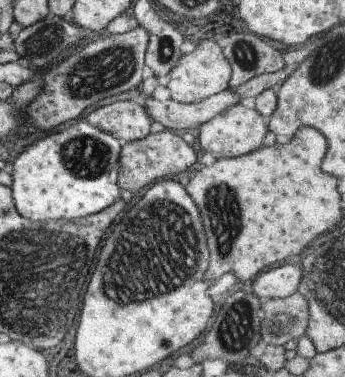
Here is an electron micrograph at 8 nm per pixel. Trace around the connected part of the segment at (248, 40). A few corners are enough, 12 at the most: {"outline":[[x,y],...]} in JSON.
{"outline":[[230,32],[221,52],[229,87],[283,67],[252,32]]}

